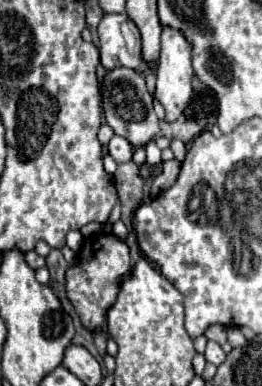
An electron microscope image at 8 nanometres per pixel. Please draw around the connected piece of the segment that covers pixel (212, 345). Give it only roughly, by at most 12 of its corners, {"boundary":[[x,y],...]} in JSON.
{"boundary":[[208,342],[206,360],[222,364],[226,354],[216,342]]}

